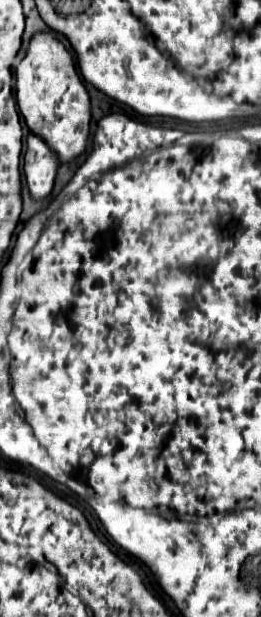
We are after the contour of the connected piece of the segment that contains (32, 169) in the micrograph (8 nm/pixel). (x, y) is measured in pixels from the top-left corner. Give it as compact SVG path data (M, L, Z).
M29 132L23 170L33 198L45 198L51 194L57 168L59 168L57 154L47 146L47 142L43 142L43 138Z

